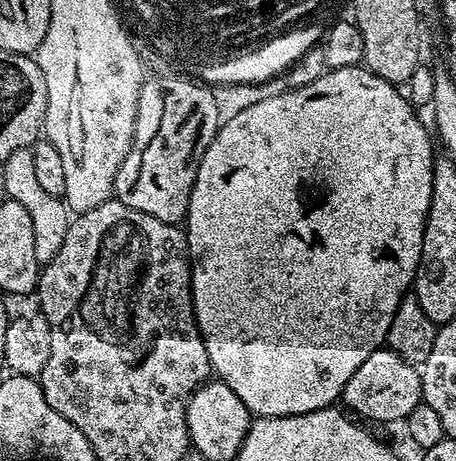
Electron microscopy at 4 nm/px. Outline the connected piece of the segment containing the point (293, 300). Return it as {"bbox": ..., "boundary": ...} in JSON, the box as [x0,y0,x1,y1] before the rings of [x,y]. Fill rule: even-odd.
{"bbox":[186,64,434,417],"boundary":[[[363,64],[341,69],[328,69],[318,79],[314,79],[314,83],[306,83],[306,87],[298,87],[285,93],[272,93],[267,95],[268,97],[262,98],[261,101],[256,101],[253,105],[238,110],[229,121],[227,118],[221,124],[214,139],[204,150],[196,172],[198,180],[194,183],[194,191],[190,195],[190,207],[186,218],[188,256],[192,263],[192,306],[196,312],[196,326],[200,328],[200,334],[206,343],[206,355],[210,355],[213,374],[219,380],[224,381],[226,387],[230,387],[230,391],[234,391],[234,395],[238,395],[238,399],[242,399],[242,403],[246,403],[246,407],[256,417],[293,417],[335,406],[343,398],[346,383],[350,383],[350,375],[354,375],[354,371],[358,371],[358,367],[362,367],[362,363],[366,363],[366,359],[375,349],[379,349],[385,344],[390,331],[390,323],[394,319],[394,311],[398,311],[398,303],[411,290],[412,281],[416,278],[418,259],[422,255],[426,215],[430,211],[430,195],[434,183],[434,171],[432,170],[434,152],[432,153],[432,141],[428,138],[427,127],[416,118],[417,110],[407,96],[401,90],[399,93],[396,89],[399,88],[393,82],[374,75]]]}

